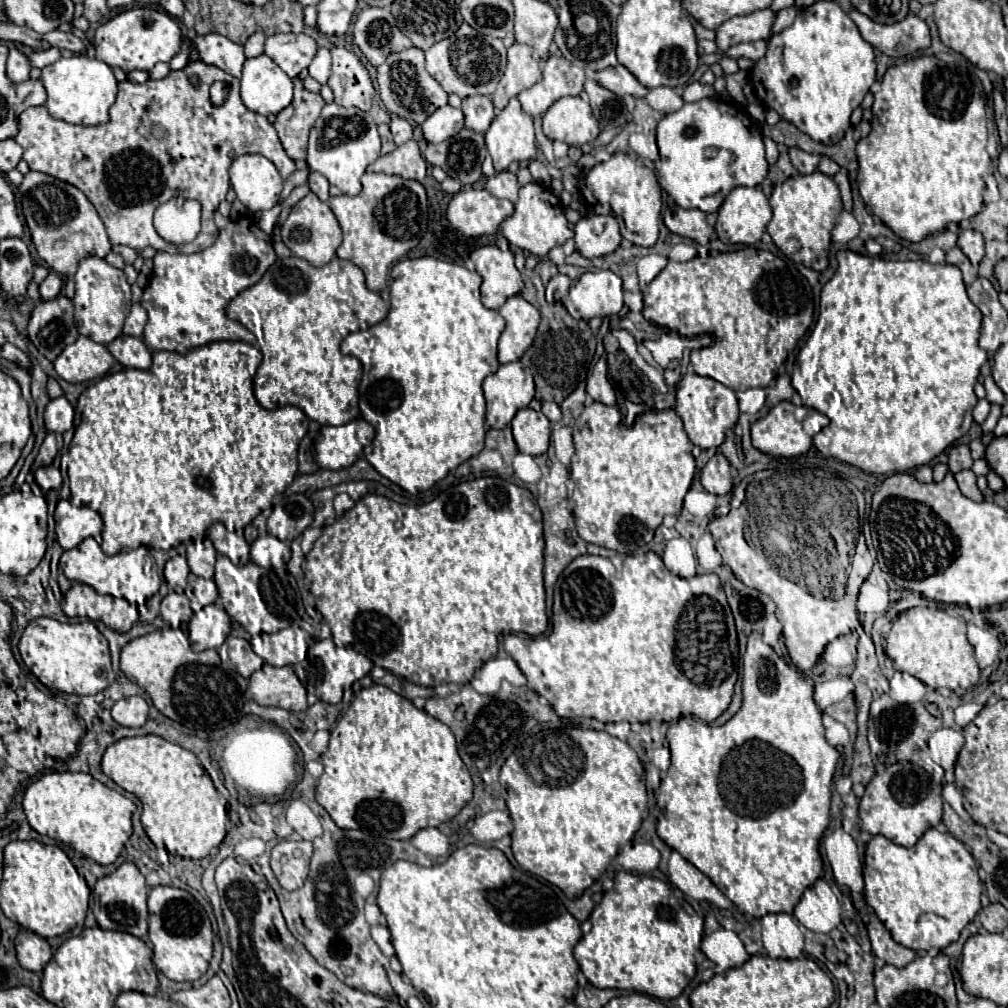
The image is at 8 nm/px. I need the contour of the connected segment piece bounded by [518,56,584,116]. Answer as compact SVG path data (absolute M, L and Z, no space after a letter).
M550 56L544 64L544 78L532 88L518 94L522 108L530 116L542 116L564 96L580 96L584 92L584 70L570 64L566 58Z

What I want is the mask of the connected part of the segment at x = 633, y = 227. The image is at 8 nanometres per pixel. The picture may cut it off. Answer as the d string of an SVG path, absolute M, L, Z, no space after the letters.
M616 152L610 160L590 168L580 180L580 196L586 208L610 208L622 222L622 236L636 246L654 246L658 240L658 222L662 190L652 170L634 162L632 156Z

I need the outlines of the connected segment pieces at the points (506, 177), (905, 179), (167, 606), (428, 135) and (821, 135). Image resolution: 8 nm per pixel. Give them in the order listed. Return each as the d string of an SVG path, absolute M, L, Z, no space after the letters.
M504 170L486 180L486 190L496 198L506 198L510 202L518 200L518 181L516 174Z
M918 56L912 60L906 60L898 66L890 66L882 78L882 88L880 92L874 94L874 106L872 106L872 132L866 136L866 140L860 140L856 146L856 154L858 154L858 190L860 196L866 202L866 208L870 214L876 214L886 226L890 226L894 230L894 234L898 234L904 240L910 242L920 242L922 238L926 238L932 232L944 230L948 224L952 222L960 222L964 218L972 218L982 210L982 196L986 190L984 178L990 174L990 156L986 152L986 144L988 144L988 130L986 130L986 94L982 96L982 84L976 82L972 76L968 76L966 70L960 68L952 68L946 62L932 58L932 56Z
M169 593L161 602L160 616L163 621L171 626L172 630L182 630L188 638L188 622L193 614L190 601L185 594Z
M442 106L432 116L428 116L422 124L424 138L430 144L440 144L452 136L456 136L464 128L464 114L458 108Z
M814 2L812 6L802 8L792 26L770 38L764 60L760 58L750 74L752 88L762 102L774 108L782 120L794 124L822 144L836 144L842 140L844 132L850 128L850 114L860 106L874 80L876 60L872 56L872 46L860 36L856 24L836 2Z

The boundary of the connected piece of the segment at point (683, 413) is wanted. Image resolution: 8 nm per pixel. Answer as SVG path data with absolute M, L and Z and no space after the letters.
M686 374L678 382L676 408L674 410L682 418L684 430L688 432L690 442L694 446L700 446L702 450L712 448L712 446L720 446L724 442L726 430L734 428L734 424L740 416L740 408L738 408L738 400L736 400L734 390L726 388L724 384L720 384L712 378L704 378L698 374Z

